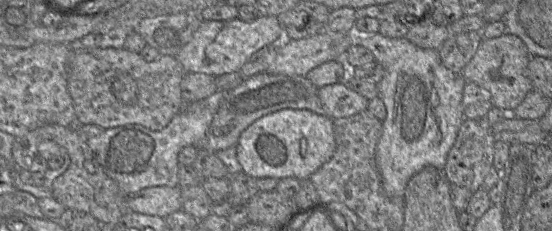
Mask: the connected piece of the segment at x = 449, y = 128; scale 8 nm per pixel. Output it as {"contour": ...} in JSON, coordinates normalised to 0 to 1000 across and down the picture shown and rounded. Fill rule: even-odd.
{"contour":[[[687,139],[678,147],[643,147],[641,143],[639,186],[649,186],[663,203],[665,212],[668,212],[674,225],[679,251],[679,264],[688,273],[697,303],[692,346],[683,368],[685,368],[685,416],[692,429],[701,485],[699,485],[699,511],[692,528],[692,584],[681,632],[679,688],[681,688],[681,706],[690,758],[692,801],[694,801],[697,835],[707,853],[732,853],[734,814],[737,805],[741,775],[750,753],[759,745],[763,732],[766,732],[772,719],[786,719],[799,736],[804,732],[808,693],[810,693],[810,671],[815,645],[819,641],[826,606],[833,545],[839,519],[842,515],[841,485],[839,485],[837,429],[839,429],[839,385],[846,351],[839,333],[837,316],[833,320],[822,316],[815,307],[813,299],[810,299],[801,277],[793,234],[793,216],[763,208],[748,190],[746,182],[743,182],[736,160],[707,165],[688,147]]]}

